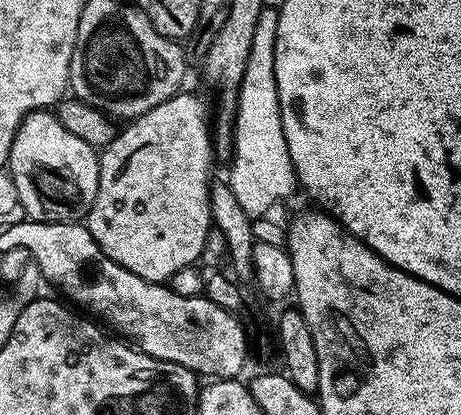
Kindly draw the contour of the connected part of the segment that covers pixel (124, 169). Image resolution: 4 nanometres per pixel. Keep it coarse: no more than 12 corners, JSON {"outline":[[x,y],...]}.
{"outline":[[178,91],[100,150],[95,243],[151,282],[213,228],[211,121]]}

